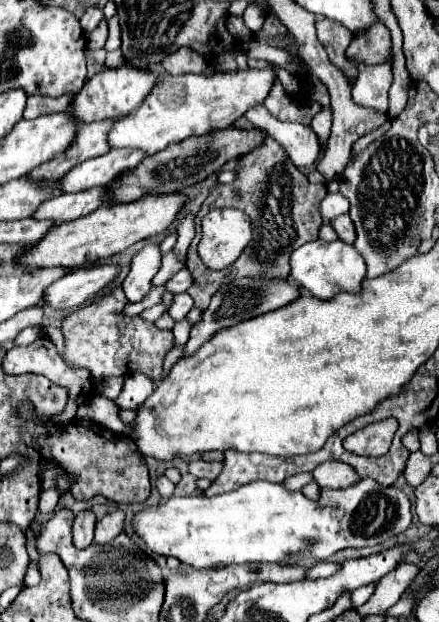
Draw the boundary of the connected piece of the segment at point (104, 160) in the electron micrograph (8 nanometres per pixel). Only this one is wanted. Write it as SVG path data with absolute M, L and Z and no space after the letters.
M109 151L103 157L83 161L61 179L61 191L77 193L93 187L105 187L111 179L123 175L123 171L137 167L145 157L147 155L143 155L143 151Z

